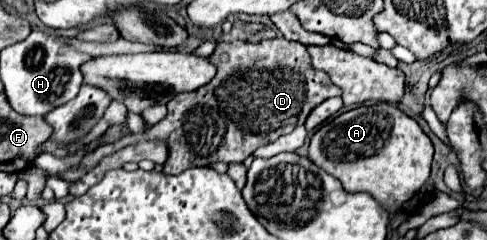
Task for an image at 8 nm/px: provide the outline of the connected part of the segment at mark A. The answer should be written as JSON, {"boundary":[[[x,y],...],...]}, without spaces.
{"boundary":[[[375,102],[323,122],[311,136],[307,158],[335,176],[347,192],[369,192],[383,208],[395,212],[429,180],[433,144],[421,126],[397,106]]]}

